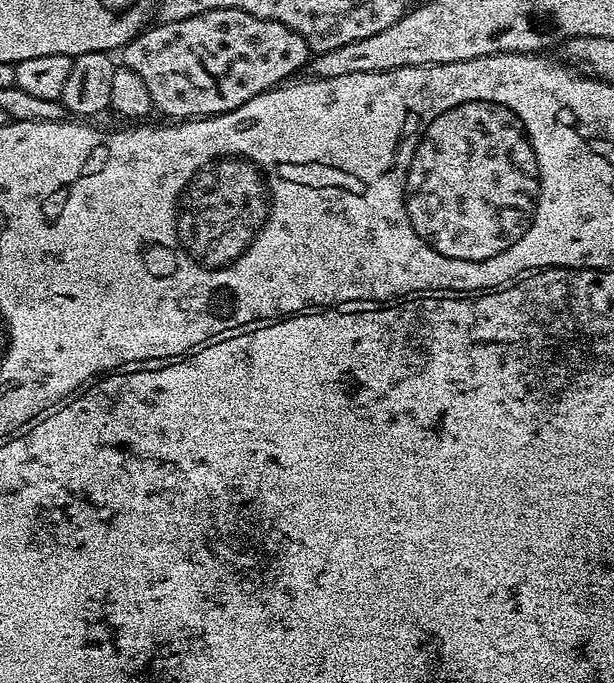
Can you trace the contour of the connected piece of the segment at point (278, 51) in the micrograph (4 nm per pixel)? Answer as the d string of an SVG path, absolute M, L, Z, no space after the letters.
M210 10L206 14L198 14L194 18L182 18L182 22L170 22L169 24L153 23L151 26L145 27L144 31L137 34L129 44L124 45L122 55L124 55L124 60L122 60L123 67L134 70L134 74L138 74L138 78L142 78L142 82L146 82L146 90L150 90L153 109L157 113L165 112L168 115L165 117L168 118L203 118L206 116L217 116L223 112L234 110L246 102L250 102L250 98L254 98L263 92L269 92L272 88L285 83L289 78L295 77L297 75L295 72L303 64L305 67L310 60L306 42L301 36L294 34L294 30L290 30L273 20L254 18L254 14L246 14L246 10Z

